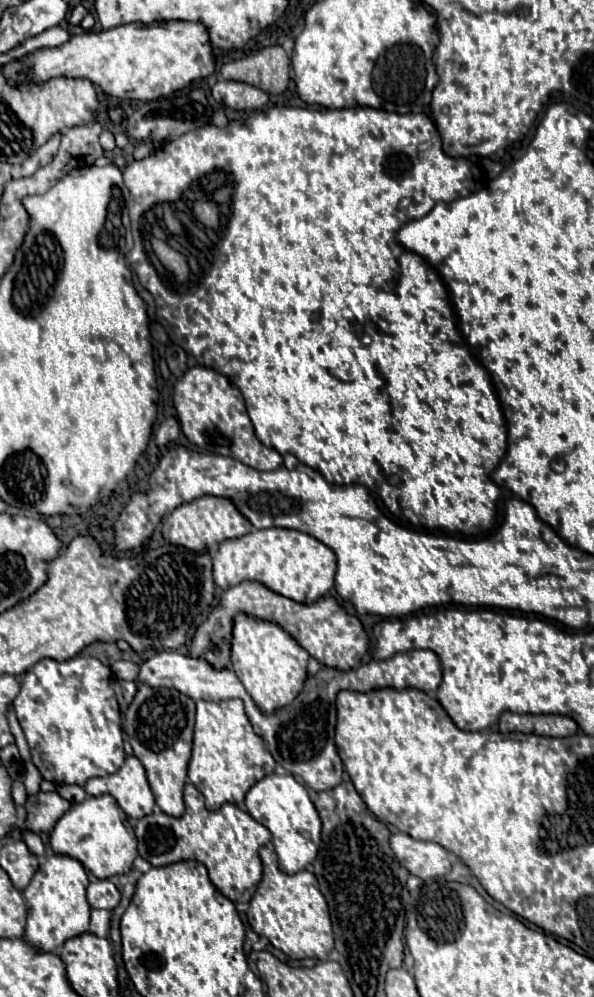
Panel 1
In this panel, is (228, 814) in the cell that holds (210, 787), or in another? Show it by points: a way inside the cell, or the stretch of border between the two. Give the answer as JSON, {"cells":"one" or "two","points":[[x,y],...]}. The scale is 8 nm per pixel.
{"cells":"two","points":[[187,781],[193,783],[204,795],[205,807],[209,811],[217,811],[225,803],[233,803],[233,805],[238,805],[239,807]]}

